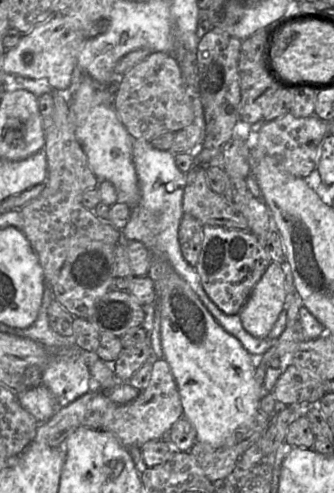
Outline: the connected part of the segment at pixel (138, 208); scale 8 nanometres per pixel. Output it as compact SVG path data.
M134 140L132 154L141 198L139 203L132 208L128 223L122 231L124 240L142 242L153 255L165 256L223 329L238 339L249 354L263 355L275 345L276 339L256 338L243 328L238 314L227 315L223 313L205 292L195 268L182 255L178 231L184 215L182 203L187 173L178 169L175 163L175 155L170 151L155 149L150 142Z

